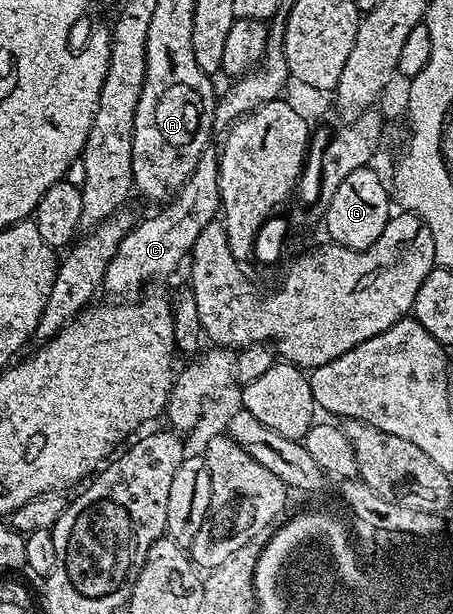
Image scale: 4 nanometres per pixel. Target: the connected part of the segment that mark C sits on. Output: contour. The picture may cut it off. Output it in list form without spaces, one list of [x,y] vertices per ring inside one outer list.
[[[207,149],[199,157],[199,165],[195,173],[187,177],[187,181],[178,189],[176,195],[160,208],[158,215],[150,219],[134,222],[133,228],[119,241],[119,249],[115,249],[115,257],[111,257],[111,265],[107,265],[107,273],[103,284],[113,297],[125,297],[132,287],[140,283],[149,283],[160,275],[169,275],[192,252],[195,241],[209,223],[218,218],[221,206],[219,193],[219,173],[221,165],[216,150]]]

